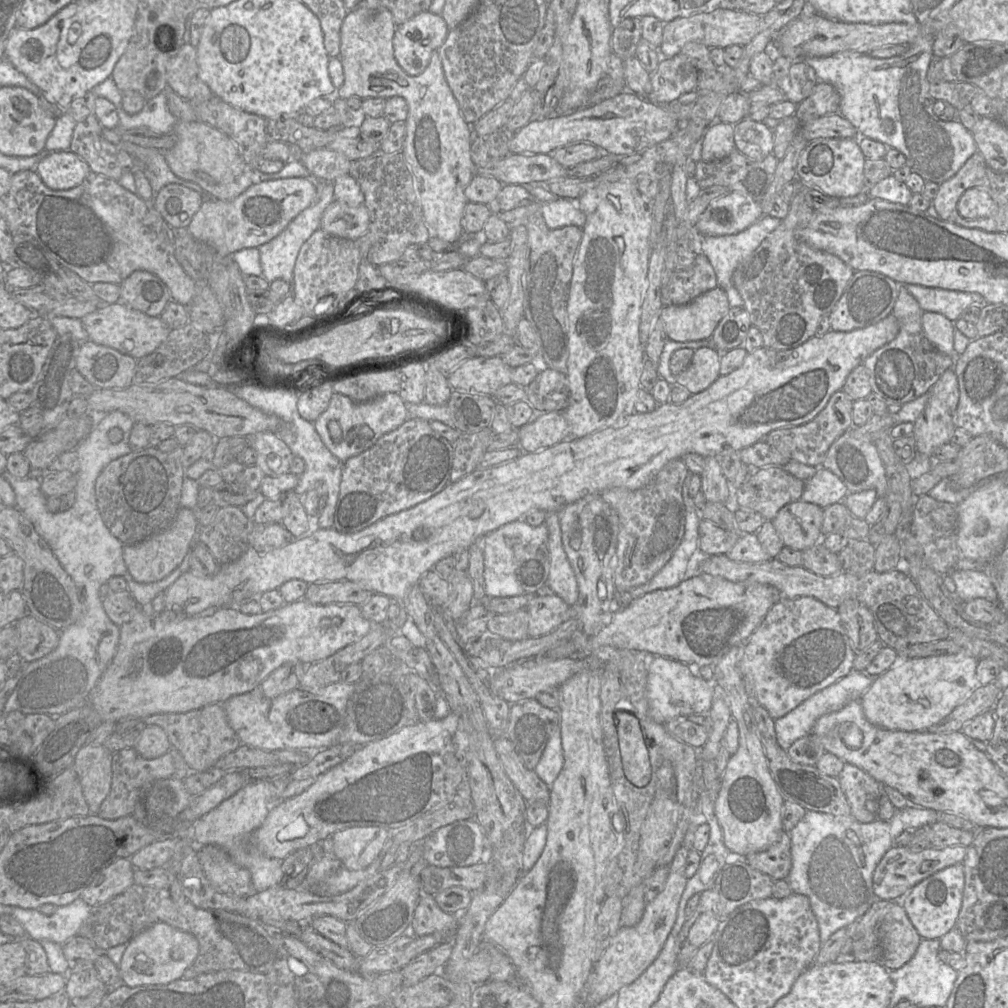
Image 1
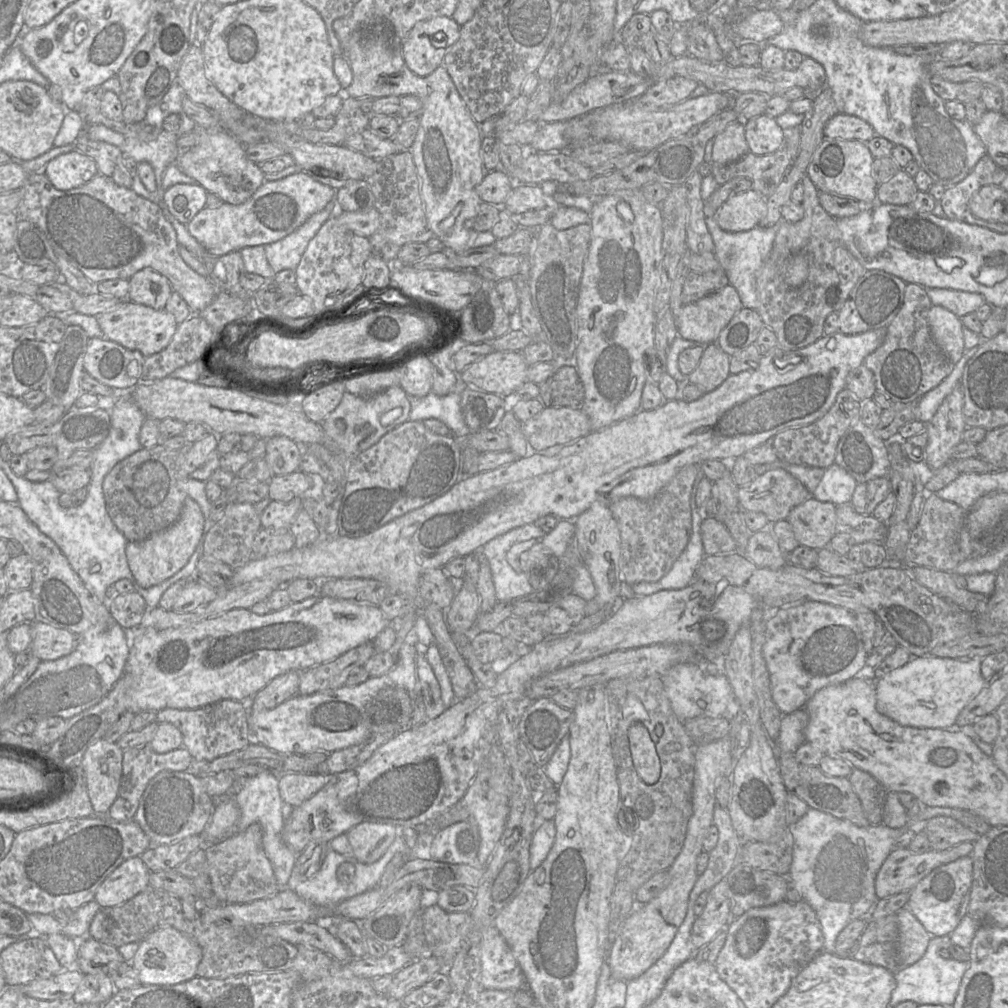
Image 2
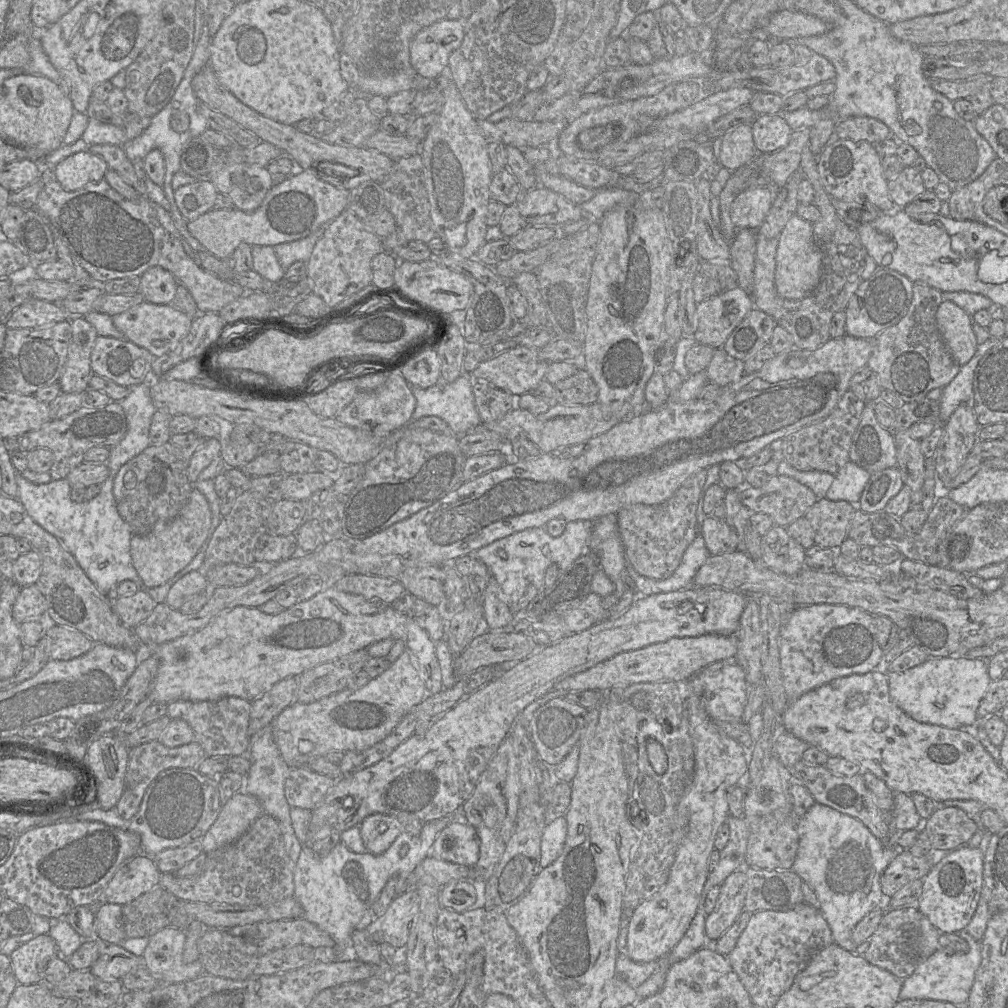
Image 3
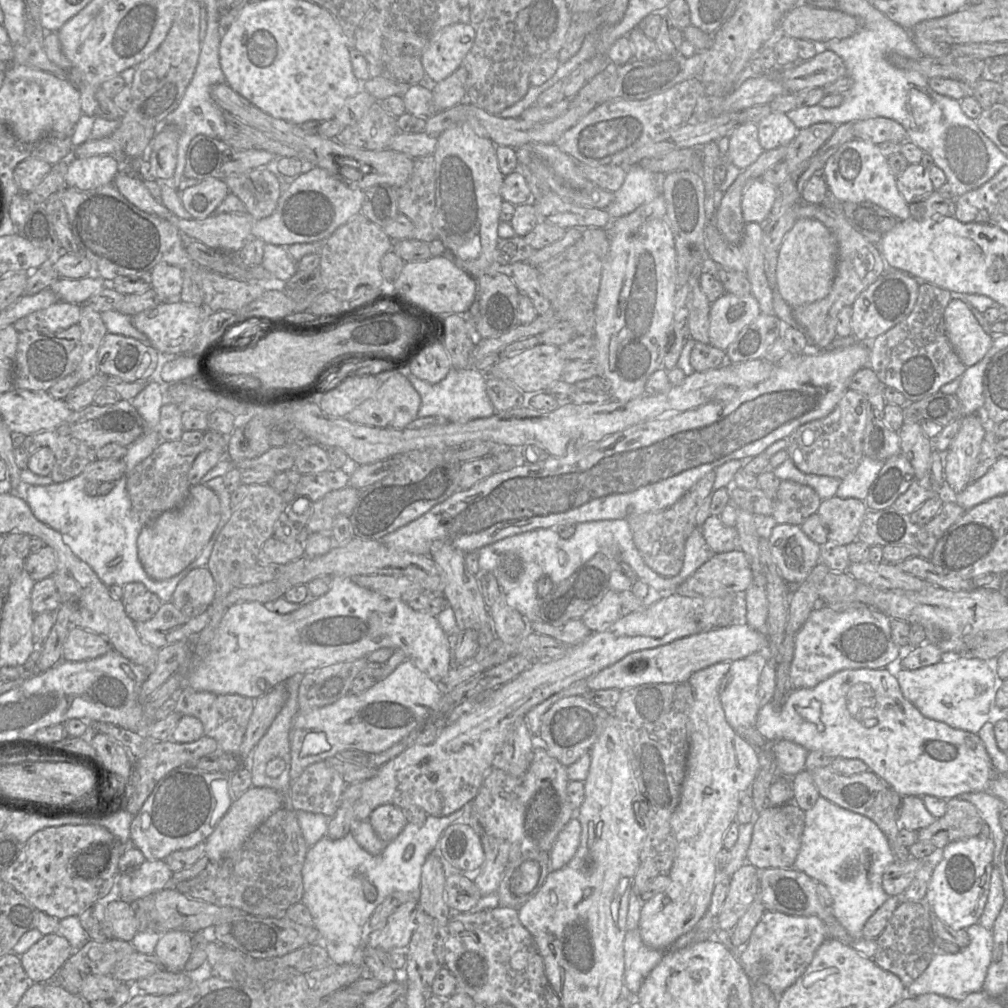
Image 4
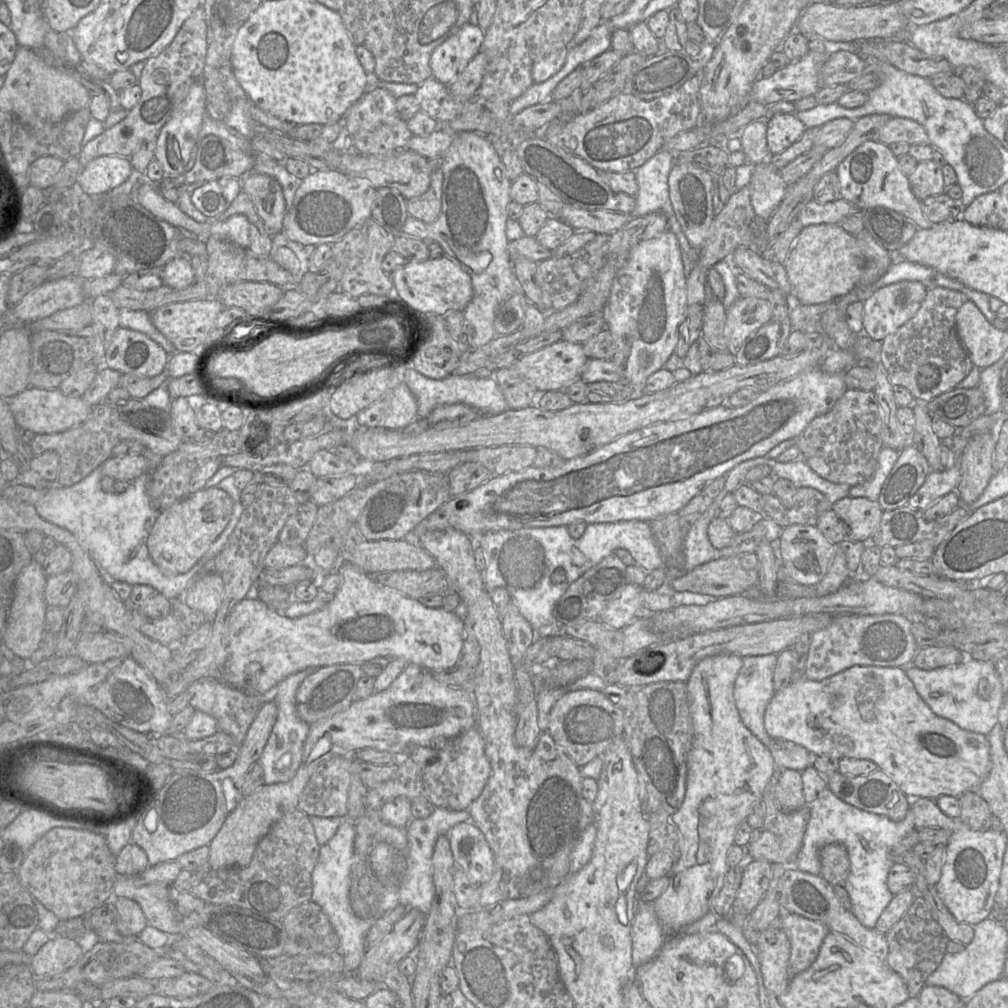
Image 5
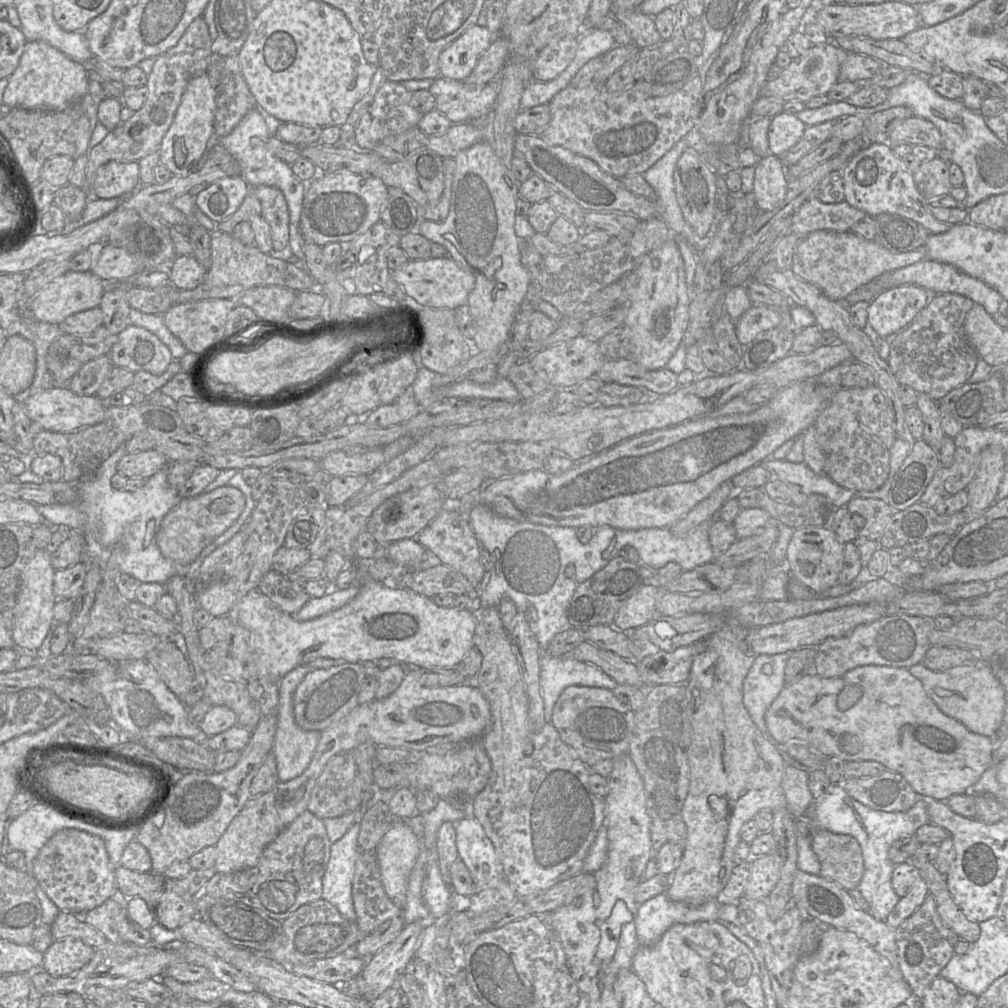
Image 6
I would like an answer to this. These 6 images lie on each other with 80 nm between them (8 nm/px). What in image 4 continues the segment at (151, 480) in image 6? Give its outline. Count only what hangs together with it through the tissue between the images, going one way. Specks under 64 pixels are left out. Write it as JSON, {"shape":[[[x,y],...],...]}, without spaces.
{"shape":[[[79,475],[65,482],[44,486],[22,484],[22,496],[33,515],[59,532],[73,553],[86,562],[106,586],[123,587],[127,583],[140,582],[163,603],[171,602],[178,583],[192,570],[206,567],[217,537],[212,536],[198,557],[182,572],[166,580],[154,580],[147,575],[138,557],[137,539],[144,526],[133,511],[126,477],[115,481],[114,488],[104,496],[89,496],[85,492],[87,482],[83,475]]]}

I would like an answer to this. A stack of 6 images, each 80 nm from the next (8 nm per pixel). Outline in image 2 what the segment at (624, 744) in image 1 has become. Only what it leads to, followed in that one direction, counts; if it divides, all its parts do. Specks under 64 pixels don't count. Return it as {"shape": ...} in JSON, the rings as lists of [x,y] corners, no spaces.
{"shape":[[[633,723],[628,730],[628,740],[638,776],[646,784],[656,783],[661,775],[661,763],[648,730],[641,723]]]}

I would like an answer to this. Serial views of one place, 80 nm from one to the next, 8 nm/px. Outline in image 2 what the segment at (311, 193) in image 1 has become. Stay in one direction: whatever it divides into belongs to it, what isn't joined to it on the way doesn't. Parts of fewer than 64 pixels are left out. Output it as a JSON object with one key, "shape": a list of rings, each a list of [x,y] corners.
{"shape":[[[298,172],[276,181],[265,181],[245,202],[233,205],[223,203],[217,208],[204,207],[186,225],[188,232],[200,245],[214,256],[223,256],[240,251],[249,246],[266,245],[276,242],[300,227],[313,214],[321,211],[328,203],[336,199],[335,189],[314,180],[306,172]]]}

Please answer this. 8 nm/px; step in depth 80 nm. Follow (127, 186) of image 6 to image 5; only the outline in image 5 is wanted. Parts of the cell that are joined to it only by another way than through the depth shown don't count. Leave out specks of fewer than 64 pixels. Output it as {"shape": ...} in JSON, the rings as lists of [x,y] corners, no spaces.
{"shape":[[[117,155],[101,156],[81,168],[77,175],[76,186],[87,195],[110,192],[123,184],[132,174],[130,157]]]}

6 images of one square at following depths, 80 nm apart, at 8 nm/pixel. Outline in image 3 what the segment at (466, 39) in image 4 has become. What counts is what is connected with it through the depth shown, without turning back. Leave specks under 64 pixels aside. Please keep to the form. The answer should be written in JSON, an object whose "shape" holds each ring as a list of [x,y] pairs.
{"shape":[[[442,19],[422,29],[410,44],[410,62],[421,77],[435,81],[447,71],[450,55],[464,38],[462,20]]]}

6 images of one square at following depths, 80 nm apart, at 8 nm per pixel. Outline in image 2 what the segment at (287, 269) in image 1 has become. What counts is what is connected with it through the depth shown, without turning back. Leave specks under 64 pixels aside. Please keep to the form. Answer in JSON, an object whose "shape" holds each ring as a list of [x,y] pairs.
{"shape":[[[334,199],[324,209],[308,218],[295,231],[264,246],[268,263],[276,274],[285,269],[296,269],[308,243],[322,225],[335,215],[337,207],[338,204]]]}

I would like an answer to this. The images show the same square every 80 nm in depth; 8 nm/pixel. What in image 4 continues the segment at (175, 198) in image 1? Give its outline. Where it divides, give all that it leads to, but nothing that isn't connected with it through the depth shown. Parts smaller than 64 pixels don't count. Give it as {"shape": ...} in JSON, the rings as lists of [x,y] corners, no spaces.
{"shape":[[[207,178],[198,185],[181,191],[180,199],[184,208],[195,219],[204,219],[214,214],[229,193],[224,180]]]}

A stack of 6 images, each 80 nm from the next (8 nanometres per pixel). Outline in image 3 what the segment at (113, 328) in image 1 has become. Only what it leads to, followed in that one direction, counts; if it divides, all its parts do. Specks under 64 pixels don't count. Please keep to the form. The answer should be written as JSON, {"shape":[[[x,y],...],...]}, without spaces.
{"shape":[[[146,301],[112,316],[114,326],[123,334],[124,339],[145,348],[155,357],[161,356],[177,346],[188,333],[192,319],[193,316],[185,314],[171,303],[154,304]]]}

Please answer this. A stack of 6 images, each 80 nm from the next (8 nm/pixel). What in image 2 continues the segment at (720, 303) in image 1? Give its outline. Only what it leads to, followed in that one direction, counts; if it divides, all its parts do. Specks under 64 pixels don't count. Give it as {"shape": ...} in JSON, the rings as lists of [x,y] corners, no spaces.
{"shape":[[[732,285],[694,303],[683,305],[675,318],[678,336],[701,345],[715,343],[720,332],[743,308]]]}

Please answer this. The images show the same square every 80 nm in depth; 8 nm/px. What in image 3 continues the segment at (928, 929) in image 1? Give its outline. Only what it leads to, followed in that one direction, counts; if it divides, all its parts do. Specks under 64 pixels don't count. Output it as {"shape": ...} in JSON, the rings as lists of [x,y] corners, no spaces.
{"shape":[[[962,846],[949,852],[924,878],[916,907],[941,934],[960,933],[970,923],[981,897],[983,863],[982,850]]]}

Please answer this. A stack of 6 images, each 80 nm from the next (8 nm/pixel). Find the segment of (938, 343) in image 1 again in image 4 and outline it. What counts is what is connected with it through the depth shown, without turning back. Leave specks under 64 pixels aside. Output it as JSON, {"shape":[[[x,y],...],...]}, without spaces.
{"shape":[[[953,298],[944,311],[946,334],[966,366],[973,366],[981,361],[990,347],[993,337],[987,334],[969,306],[962,300]]]}

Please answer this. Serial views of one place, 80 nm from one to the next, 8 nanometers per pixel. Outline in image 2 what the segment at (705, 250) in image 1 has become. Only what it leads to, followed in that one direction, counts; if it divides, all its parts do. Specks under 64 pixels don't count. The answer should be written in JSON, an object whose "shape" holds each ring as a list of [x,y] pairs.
{"shape":[[[713,215],[706,217],[706,223],[715,245],[714,256],[724,270],[729,285],[732,285],[738,292],[743,308],[756,311],[758,299],[755,273],[769,257],[781,221],[771,227],[757,225],[749,231],[742,232],[728,232],[721,229]]]}

